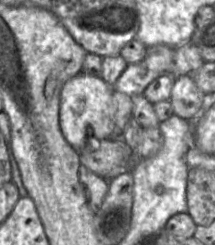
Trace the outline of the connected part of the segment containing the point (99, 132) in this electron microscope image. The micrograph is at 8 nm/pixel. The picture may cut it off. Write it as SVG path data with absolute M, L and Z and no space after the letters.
M79 73L64 83L60 93L59 125L64 138L75 150L82 150L89 137L111 138L113 124L112 87L101 77Z

